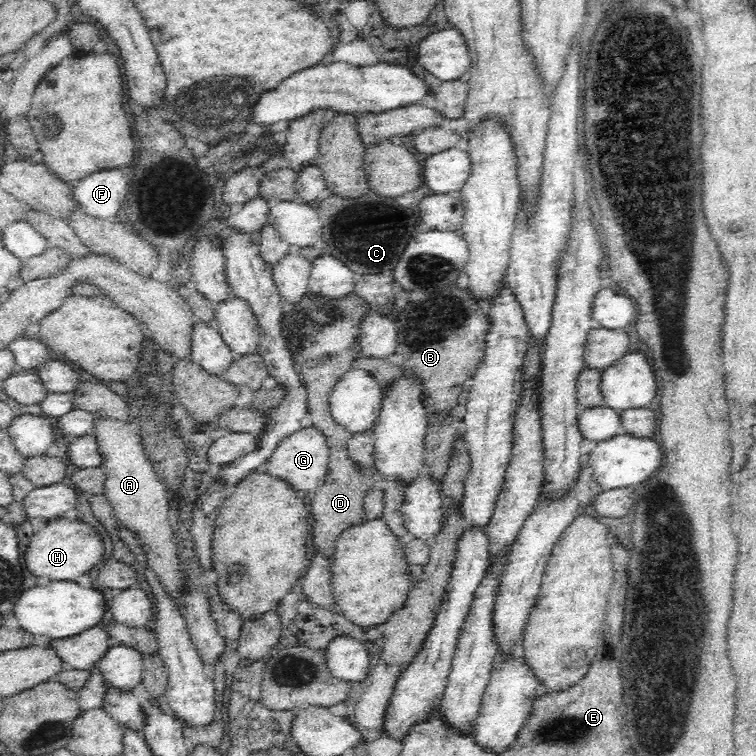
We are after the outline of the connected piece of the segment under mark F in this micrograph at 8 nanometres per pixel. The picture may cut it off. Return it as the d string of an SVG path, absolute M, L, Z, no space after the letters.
M102 168L71 183L75 199L87 215L118 220L130 180L119 168Z

